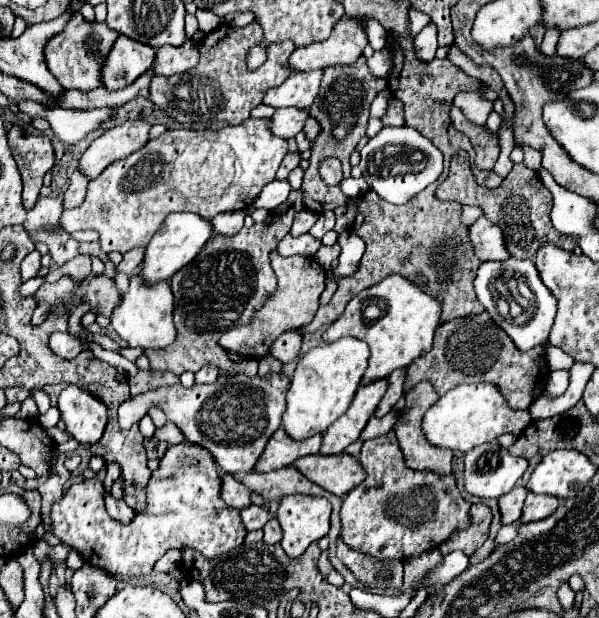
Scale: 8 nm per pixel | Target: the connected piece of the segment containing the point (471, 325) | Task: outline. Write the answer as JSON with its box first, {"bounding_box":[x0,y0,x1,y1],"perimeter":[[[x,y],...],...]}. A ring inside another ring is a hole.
{"bounding_box":[405,313,549,409],"perimeter":[[[489,313],[465,317],[465,319],[453,319],[437,327],[433,349],[407,369],[405,379],[405,391],[413,389],[413,385],[421,381],[429,381],[439,395],[447,393],[449,389],[461,385],[461,383],[475,383],[475,381],[487,381],[495,383],[509,405],[513,409],[527,409],[545,389],[545,381],[549,374],[545,363],[546,345],[537,346],[529,351],[515,349],[513,341],[509,341],[509,335],[489,317]]]}

